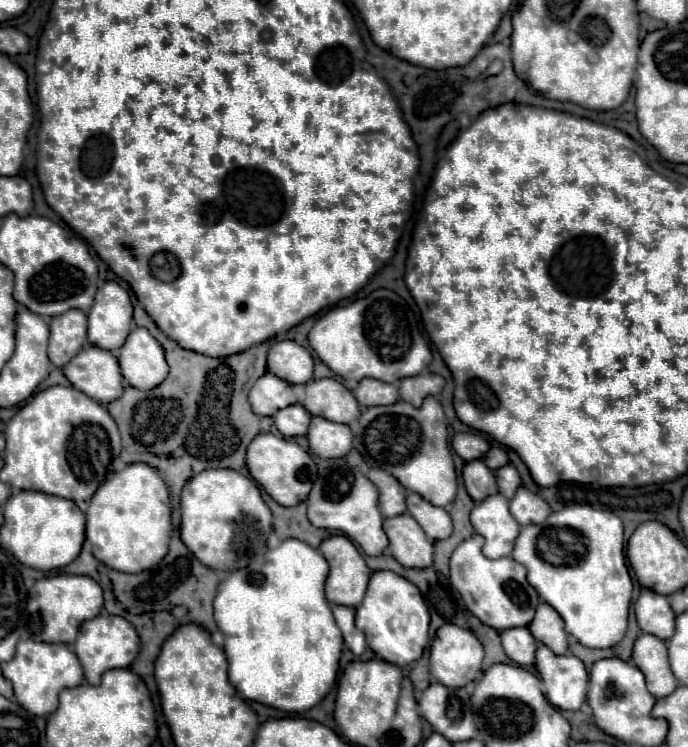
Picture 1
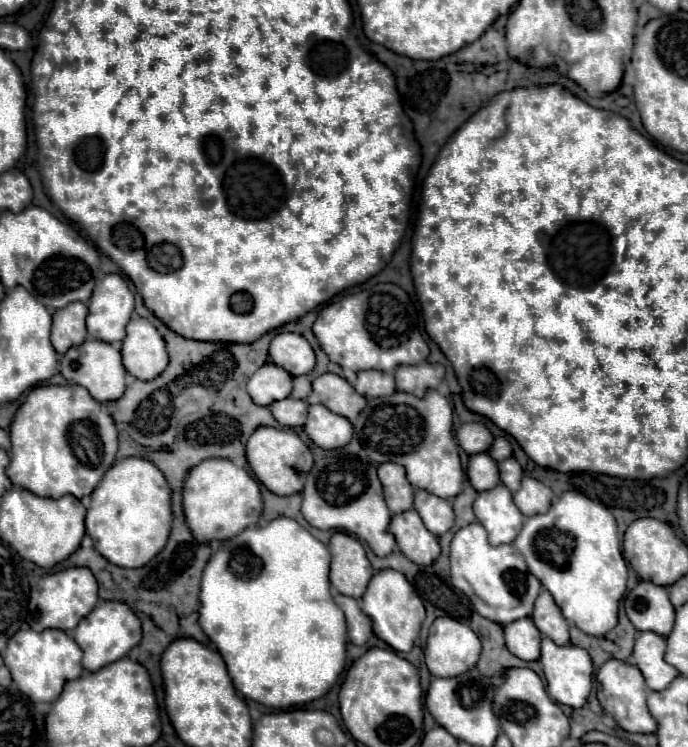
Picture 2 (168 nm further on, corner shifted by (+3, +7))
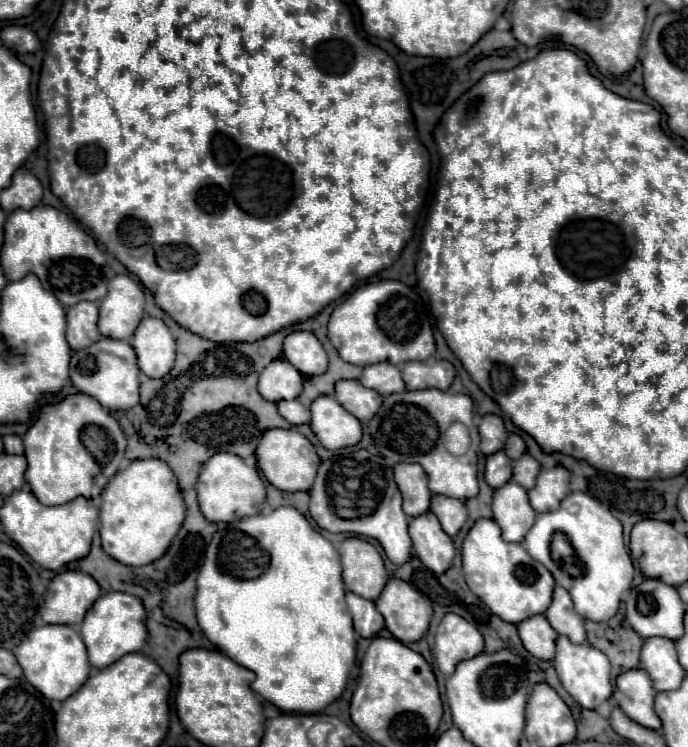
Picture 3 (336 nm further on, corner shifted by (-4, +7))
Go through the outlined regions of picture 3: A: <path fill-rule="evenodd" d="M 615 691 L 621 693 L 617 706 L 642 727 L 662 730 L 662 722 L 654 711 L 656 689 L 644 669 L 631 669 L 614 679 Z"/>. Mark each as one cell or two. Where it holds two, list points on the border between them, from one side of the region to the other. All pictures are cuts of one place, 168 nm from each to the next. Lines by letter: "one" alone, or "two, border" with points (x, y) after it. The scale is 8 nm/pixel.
A: one

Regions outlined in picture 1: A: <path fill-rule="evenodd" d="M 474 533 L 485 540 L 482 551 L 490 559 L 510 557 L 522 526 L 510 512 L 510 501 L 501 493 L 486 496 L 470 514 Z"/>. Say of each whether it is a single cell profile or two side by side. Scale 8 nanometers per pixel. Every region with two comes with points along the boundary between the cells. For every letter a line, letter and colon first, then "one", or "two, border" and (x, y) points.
A: one

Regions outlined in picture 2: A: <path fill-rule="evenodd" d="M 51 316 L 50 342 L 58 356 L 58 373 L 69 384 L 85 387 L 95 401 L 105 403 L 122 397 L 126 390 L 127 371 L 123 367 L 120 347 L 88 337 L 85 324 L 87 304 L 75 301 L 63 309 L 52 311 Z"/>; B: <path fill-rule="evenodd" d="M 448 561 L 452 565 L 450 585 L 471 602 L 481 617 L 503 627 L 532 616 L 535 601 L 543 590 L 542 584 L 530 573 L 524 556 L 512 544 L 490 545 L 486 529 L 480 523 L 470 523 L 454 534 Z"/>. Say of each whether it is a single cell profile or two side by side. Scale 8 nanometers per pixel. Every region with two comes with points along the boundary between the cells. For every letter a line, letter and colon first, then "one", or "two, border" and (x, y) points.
A: two, border (88, 338), (63, 352), (58, 357)
B: one

